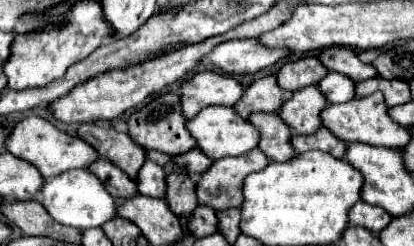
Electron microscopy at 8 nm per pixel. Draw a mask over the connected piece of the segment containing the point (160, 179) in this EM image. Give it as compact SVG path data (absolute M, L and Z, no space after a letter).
M146 159L144 167L140 169L140 175L138 175L138 191L142 195L148 195L148 197L164 197L166 195L166 175L164 175L164 169Z

